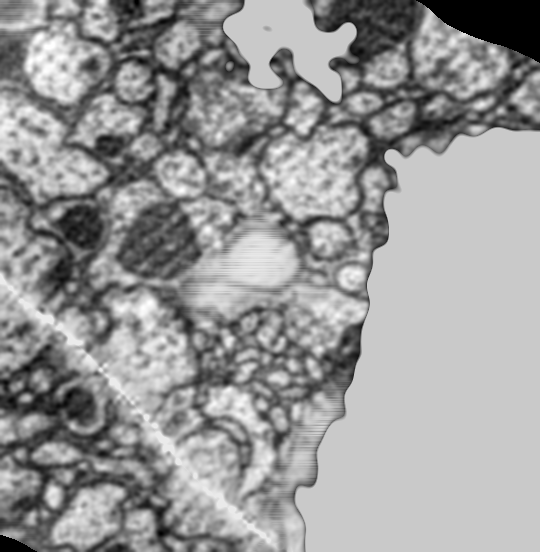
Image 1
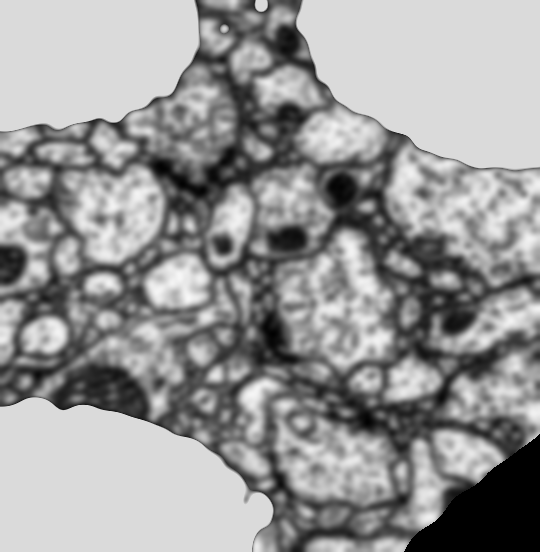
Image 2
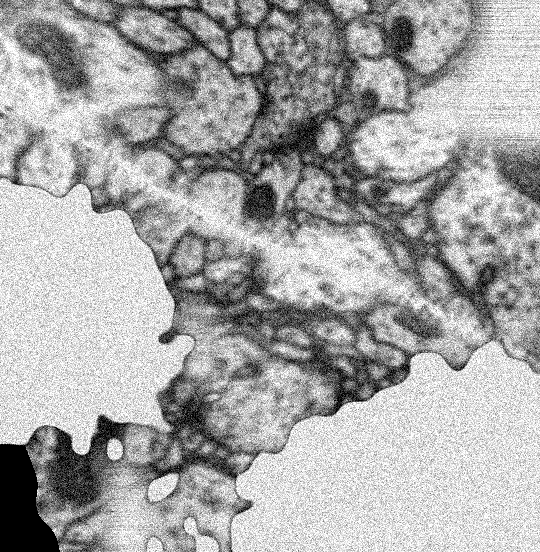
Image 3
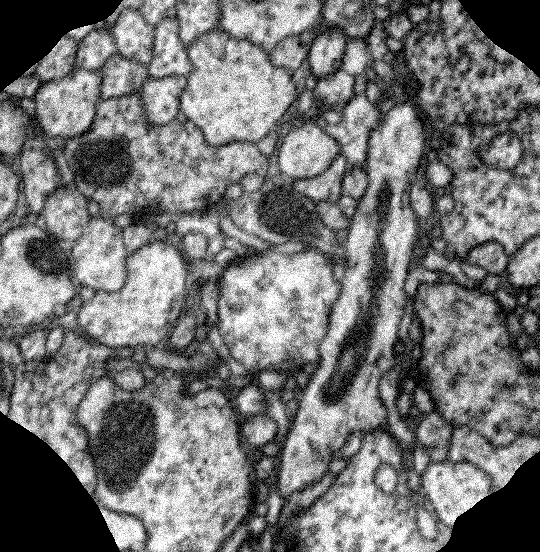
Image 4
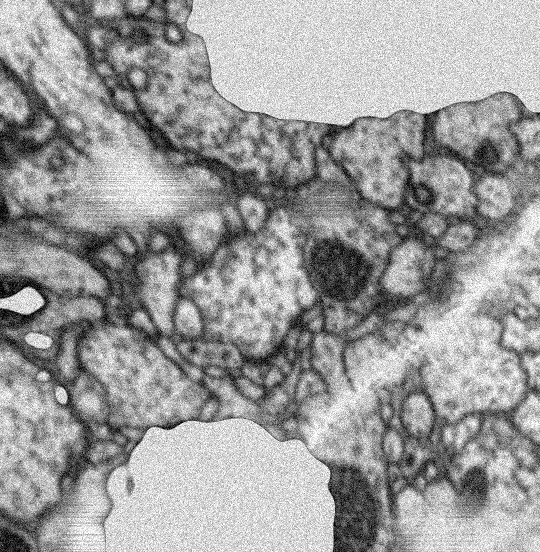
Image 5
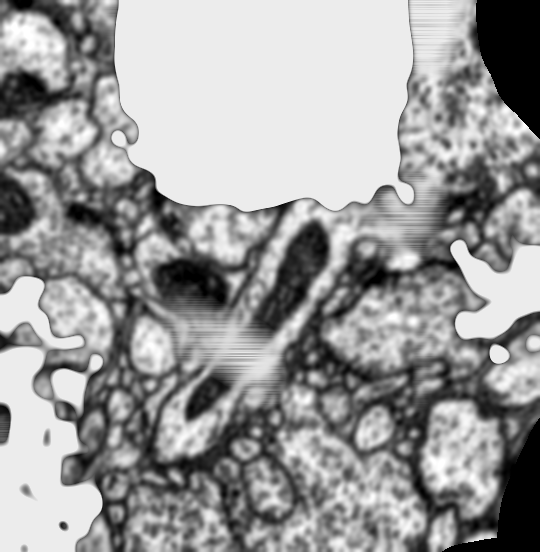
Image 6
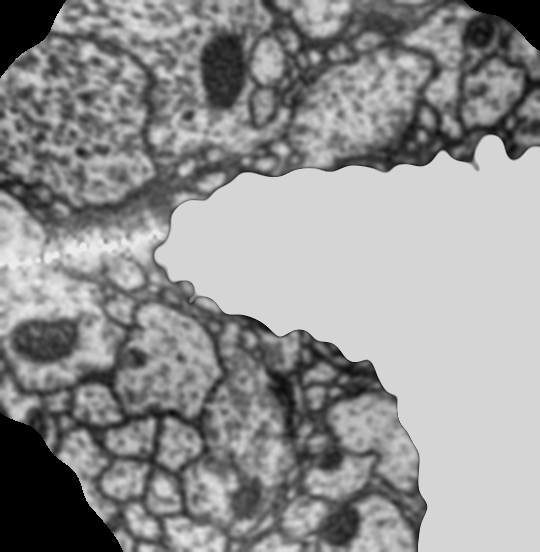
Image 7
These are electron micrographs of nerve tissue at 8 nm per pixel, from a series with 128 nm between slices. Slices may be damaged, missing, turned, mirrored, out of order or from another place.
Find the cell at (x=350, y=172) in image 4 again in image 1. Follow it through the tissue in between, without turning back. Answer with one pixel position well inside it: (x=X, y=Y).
(x=271, y=326)

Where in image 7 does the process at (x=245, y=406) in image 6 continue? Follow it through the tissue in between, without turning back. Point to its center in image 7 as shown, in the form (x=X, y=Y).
(x=212, y=180)

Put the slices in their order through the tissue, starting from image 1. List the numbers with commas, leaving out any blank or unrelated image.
1, 5, 2, 3, 7, 4, 6

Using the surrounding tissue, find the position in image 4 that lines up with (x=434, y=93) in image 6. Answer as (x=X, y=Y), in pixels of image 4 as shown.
(x=328, y=542)

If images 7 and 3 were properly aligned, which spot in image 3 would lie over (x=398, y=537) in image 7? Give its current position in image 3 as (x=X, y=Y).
(x=451, y=36)

